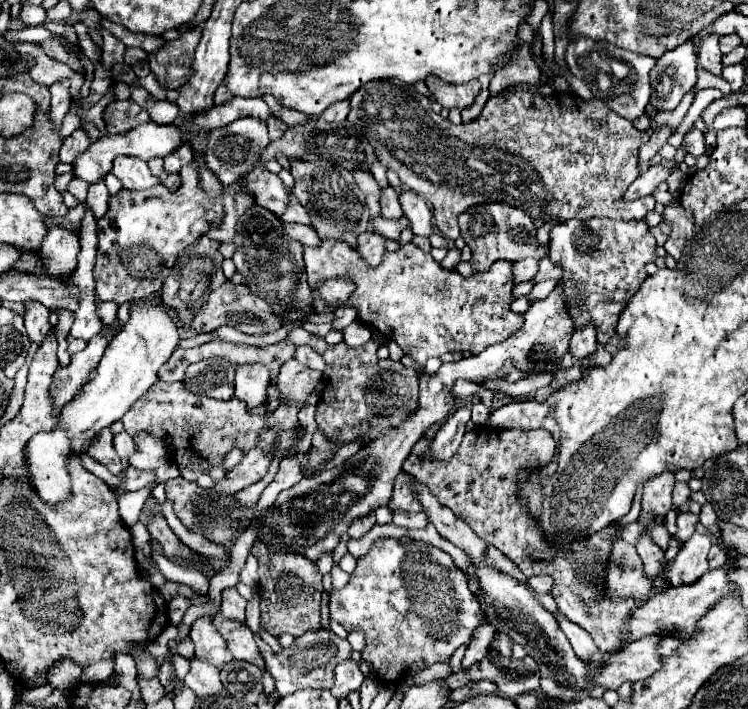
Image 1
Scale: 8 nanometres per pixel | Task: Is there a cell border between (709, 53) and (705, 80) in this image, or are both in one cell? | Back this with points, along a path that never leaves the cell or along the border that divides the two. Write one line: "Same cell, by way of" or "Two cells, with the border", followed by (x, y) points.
Two cells, with the border (697, 65), (700, 65), (702, 68), (704, 68), (704, 70), (711, 72), (712, 74), (714, 74), (714, 76), (718, 76), (718, 78), (723, 78)

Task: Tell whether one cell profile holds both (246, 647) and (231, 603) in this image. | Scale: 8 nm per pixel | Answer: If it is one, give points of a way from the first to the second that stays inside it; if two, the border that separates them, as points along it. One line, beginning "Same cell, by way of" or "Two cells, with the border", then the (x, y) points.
Two cells, with the border (220, 611), (226, 618), (235, 620), (236, 622), (241, 622), (243, 625), (245, 625)

